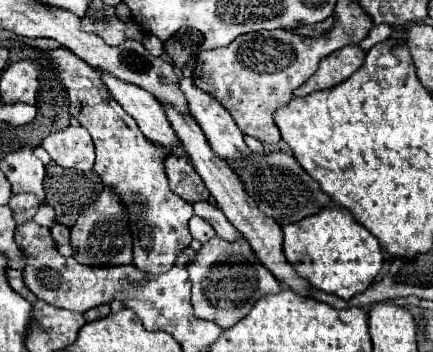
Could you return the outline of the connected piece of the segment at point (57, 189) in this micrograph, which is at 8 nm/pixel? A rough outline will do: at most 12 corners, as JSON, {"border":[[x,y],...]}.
{"border":[[46,167],[46,203],[72,227],[102,191],[96,171]]}

